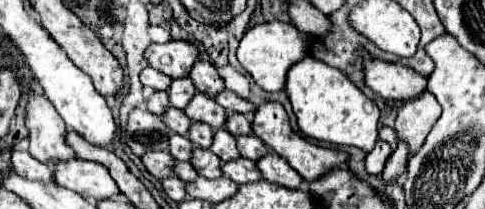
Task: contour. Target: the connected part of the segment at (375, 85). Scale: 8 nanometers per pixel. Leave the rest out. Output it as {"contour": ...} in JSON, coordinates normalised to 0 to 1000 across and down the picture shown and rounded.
{"contour":[[[763,263],[746,273],[751,273],[751,330],[746,330],[751,388],[784,464],[804,483],[845,483],[878,426],[882,378],[862,359],[845,321],[784,292]]]}

